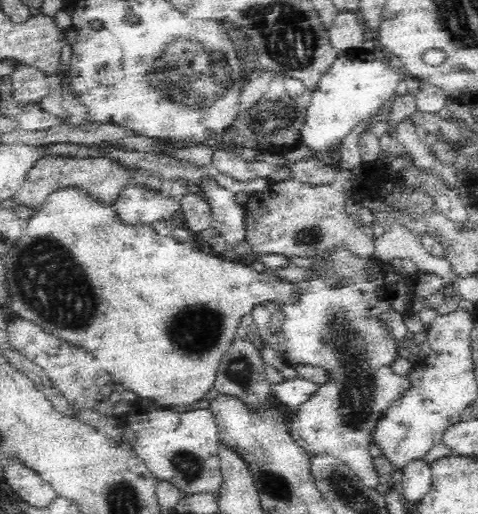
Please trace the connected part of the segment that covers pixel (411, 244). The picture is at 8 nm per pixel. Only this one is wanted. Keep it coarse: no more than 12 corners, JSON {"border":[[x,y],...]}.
{"border":[[405,227],[379,232],[371,258],[391,266],[409,259],[418,271],[455,281],[443,258],[429,255]]}

